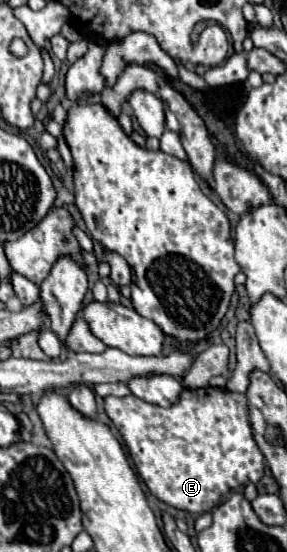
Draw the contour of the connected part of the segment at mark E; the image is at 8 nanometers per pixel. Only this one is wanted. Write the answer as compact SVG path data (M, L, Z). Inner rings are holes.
M213 387L185 389L181 393L179 403L171 405L169 409L151 405L139 397L105 397L105 411L123 435L137 473L145 481L151 495L175 509L183 509L197 515L209 513L221 501L223 495L247 485L249 481L259 483L259 479L265 475L265 457L253 439L245 393L233 393L229 389Z

